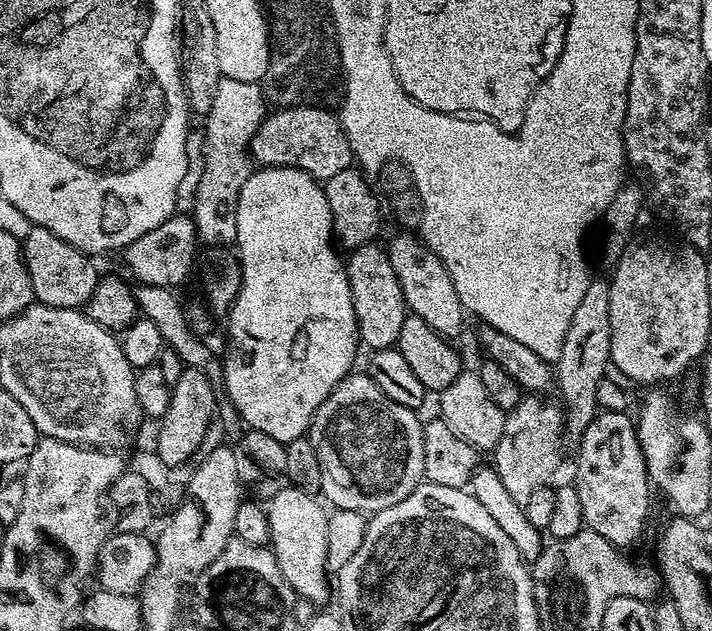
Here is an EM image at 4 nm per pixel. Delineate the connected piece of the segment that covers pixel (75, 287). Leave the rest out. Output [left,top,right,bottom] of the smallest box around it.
[22,227,98,309]

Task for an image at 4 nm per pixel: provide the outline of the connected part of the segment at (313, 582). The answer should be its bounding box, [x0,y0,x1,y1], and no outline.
[266,486,330,606]

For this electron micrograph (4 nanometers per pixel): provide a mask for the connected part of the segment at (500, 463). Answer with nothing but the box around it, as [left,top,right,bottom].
[494,394,564,504]

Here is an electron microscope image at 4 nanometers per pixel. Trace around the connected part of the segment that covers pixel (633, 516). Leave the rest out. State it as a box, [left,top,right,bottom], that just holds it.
[574,411,650,549]

